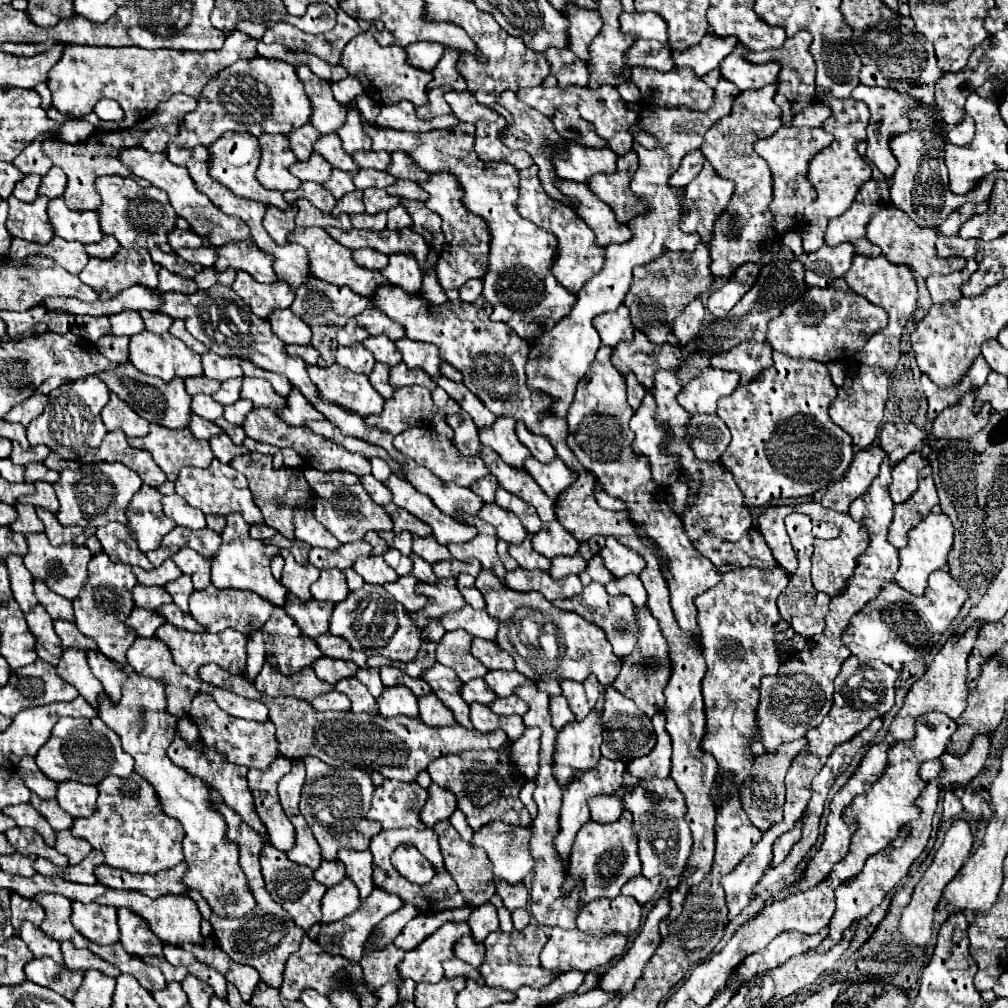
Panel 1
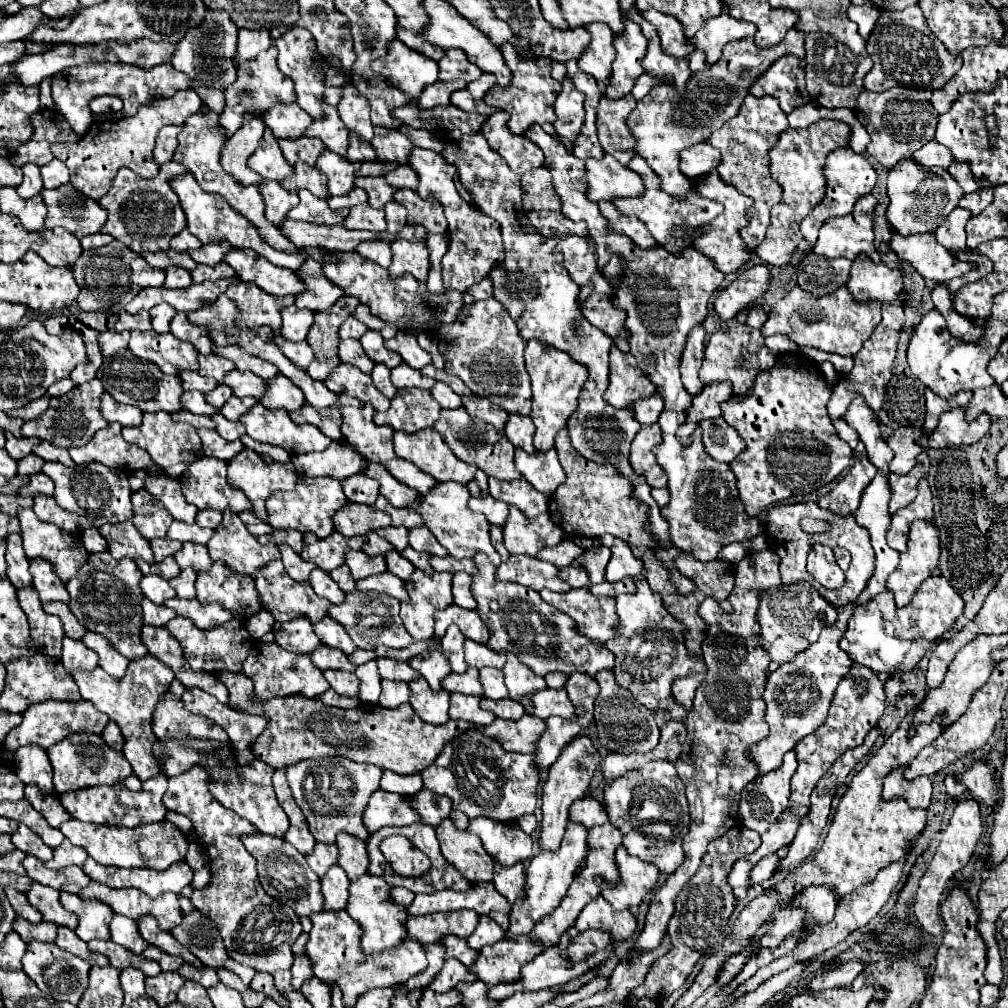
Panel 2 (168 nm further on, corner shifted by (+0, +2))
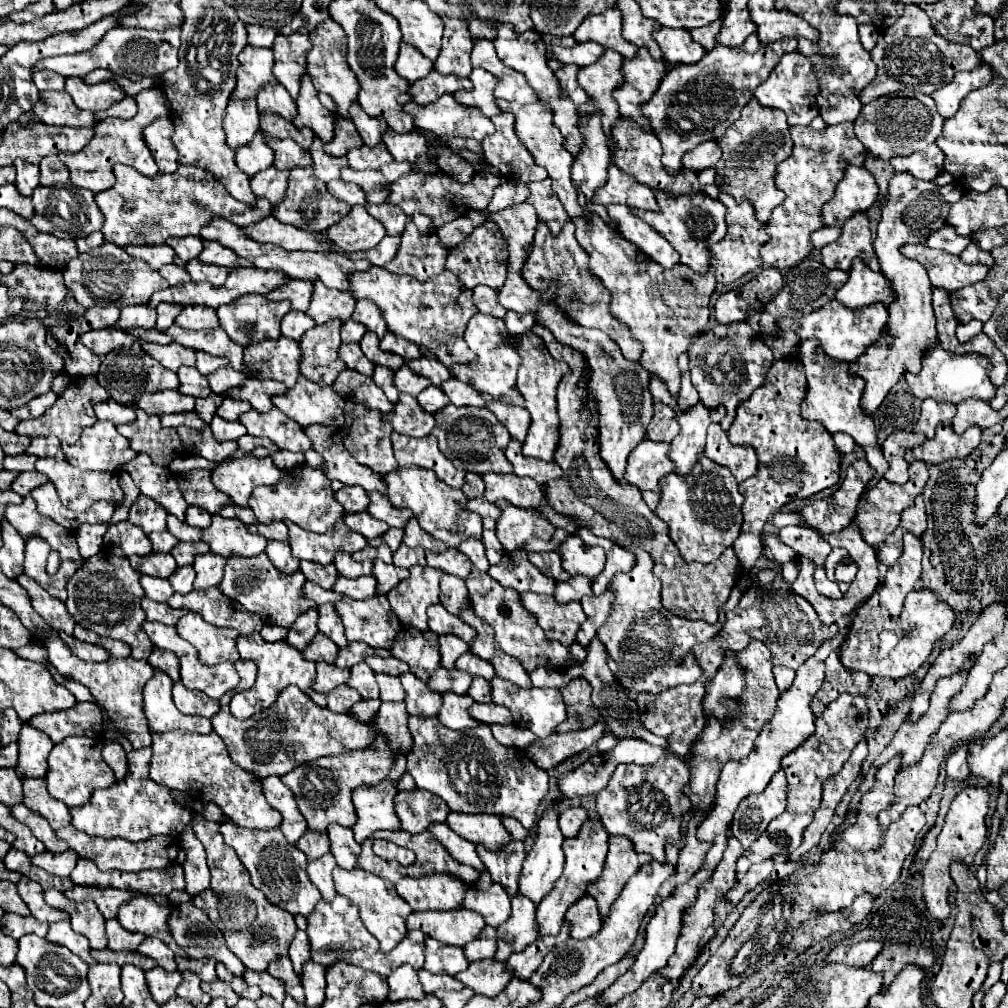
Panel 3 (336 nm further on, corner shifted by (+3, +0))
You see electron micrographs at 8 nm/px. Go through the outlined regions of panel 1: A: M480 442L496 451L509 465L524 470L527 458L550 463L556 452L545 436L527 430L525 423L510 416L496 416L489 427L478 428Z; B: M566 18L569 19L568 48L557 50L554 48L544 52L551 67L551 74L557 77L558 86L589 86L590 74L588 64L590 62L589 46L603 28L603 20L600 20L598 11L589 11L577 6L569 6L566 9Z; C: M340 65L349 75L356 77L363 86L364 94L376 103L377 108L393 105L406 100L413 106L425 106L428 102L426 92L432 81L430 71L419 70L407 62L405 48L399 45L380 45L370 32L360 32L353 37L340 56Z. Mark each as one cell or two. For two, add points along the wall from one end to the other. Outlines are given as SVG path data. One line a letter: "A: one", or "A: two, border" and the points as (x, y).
A: two, border (516, 420), (514, 432), (532, 456)
B: two, border (568, 48), (578, 56), (587, 64)
C: one

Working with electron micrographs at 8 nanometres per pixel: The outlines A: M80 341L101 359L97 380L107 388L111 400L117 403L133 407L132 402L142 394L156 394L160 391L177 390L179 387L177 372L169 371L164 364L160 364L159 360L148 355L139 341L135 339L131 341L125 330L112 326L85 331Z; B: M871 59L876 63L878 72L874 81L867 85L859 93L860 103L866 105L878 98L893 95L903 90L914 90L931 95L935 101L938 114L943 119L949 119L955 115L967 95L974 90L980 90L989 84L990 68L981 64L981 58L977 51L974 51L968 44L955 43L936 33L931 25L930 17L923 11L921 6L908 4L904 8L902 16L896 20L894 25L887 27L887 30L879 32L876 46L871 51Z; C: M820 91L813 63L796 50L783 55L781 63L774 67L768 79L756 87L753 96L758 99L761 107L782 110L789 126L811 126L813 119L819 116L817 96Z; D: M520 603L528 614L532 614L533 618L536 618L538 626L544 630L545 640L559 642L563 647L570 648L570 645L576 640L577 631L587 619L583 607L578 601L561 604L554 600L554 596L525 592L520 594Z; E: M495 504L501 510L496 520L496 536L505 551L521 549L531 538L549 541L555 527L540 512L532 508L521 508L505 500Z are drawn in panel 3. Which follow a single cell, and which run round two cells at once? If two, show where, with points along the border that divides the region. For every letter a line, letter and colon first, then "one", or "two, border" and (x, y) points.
A: two, border (130, 340), (125, 345), (120, 345), (110, 350), (102, 360)
B: two, border (981, 64), (974, 69), (957, 73), (950, 82), (930, 94)
C: one
D: one
E: one

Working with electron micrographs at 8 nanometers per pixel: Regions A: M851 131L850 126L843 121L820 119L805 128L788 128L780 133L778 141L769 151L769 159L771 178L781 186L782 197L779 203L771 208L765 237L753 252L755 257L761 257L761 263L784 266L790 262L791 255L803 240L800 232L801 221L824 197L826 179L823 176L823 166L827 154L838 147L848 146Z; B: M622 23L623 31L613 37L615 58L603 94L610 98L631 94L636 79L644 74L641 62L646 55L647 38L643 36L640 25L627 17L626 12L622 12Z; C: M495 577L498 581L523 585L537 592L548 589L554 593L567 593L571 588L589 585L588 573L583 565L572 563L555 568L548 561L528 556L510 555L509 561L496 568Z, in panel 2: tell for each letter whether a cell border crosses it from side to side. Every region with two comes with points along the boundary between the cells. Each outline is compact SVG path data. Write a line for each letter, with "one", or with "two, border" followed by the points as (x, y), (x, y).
A: one
B: one
C: two, border (559, 568), (558, 574), (572, 587)

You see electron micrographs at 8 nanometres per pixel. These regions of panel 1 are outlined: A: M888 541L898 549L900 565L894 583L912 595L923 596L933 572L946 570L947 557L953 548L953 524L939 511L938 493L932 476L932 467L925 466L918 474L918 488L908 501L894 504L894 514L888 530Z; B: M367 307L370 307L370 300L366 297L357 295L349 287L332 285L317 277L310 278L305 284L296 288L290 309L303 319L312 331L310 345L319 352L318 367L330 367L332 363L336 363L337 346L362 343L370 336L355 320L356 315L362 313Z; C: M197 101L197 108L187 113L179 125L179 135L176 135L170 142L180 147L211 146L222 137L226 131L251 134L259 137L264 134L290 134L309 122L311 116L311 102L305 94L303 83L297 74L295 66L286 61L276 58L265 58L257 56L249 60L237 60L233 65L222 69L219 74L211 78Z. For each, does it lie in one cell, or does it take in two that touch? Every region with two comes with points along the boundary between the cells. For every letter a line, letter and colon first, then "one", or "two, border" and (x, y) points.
A: two, border (938, 511), (932, 511), (915, 524), (907, 532), (906, 545), (898, 549)
B: two, border (354, 318), (350, 318), (337, 331), (335, 338), (338, 345)
C: one

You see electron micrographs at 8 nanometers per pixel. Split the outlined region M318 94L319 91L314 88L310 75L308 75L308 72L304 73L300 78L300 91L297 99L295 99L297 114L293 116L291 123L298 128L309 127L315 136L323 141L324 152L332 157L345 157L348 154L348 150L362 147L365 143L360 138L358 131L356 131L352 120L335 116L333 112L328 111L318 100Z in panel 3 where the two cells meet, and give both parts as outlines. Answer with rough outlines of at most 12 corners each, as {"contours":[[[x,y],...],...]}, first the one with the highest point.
{"contours":[[[310,75],[300,78],[291,123],[309,127],[326,144],[335,114],[320,103]],[[335,116],[333,139],[323,144],[332,157],[364,144],[350,118]]]}

